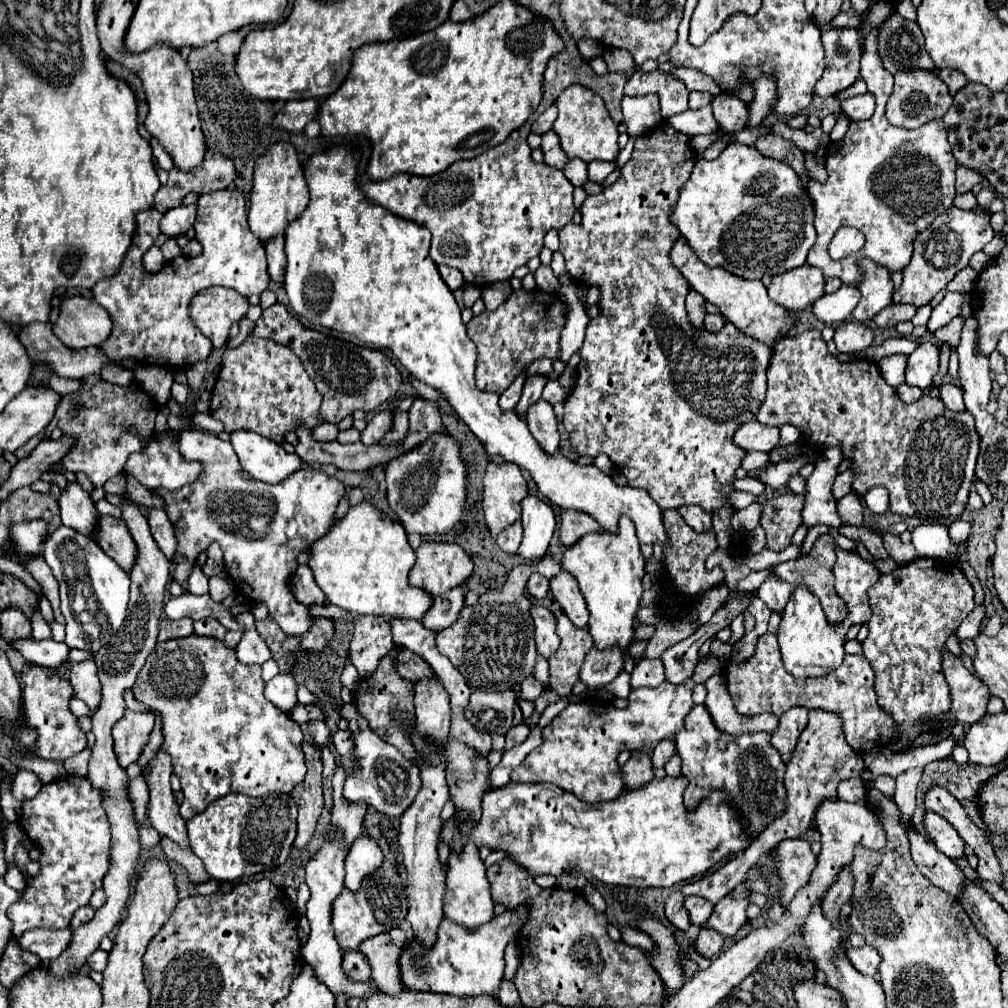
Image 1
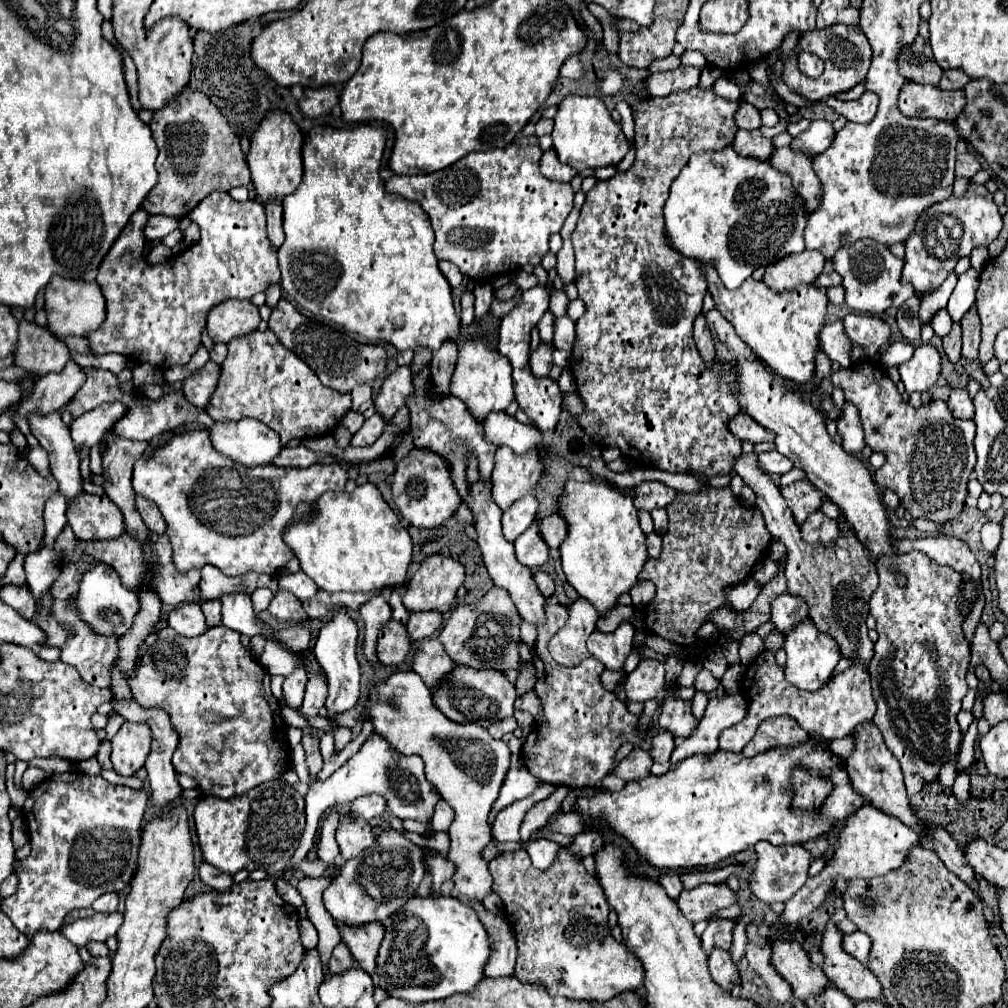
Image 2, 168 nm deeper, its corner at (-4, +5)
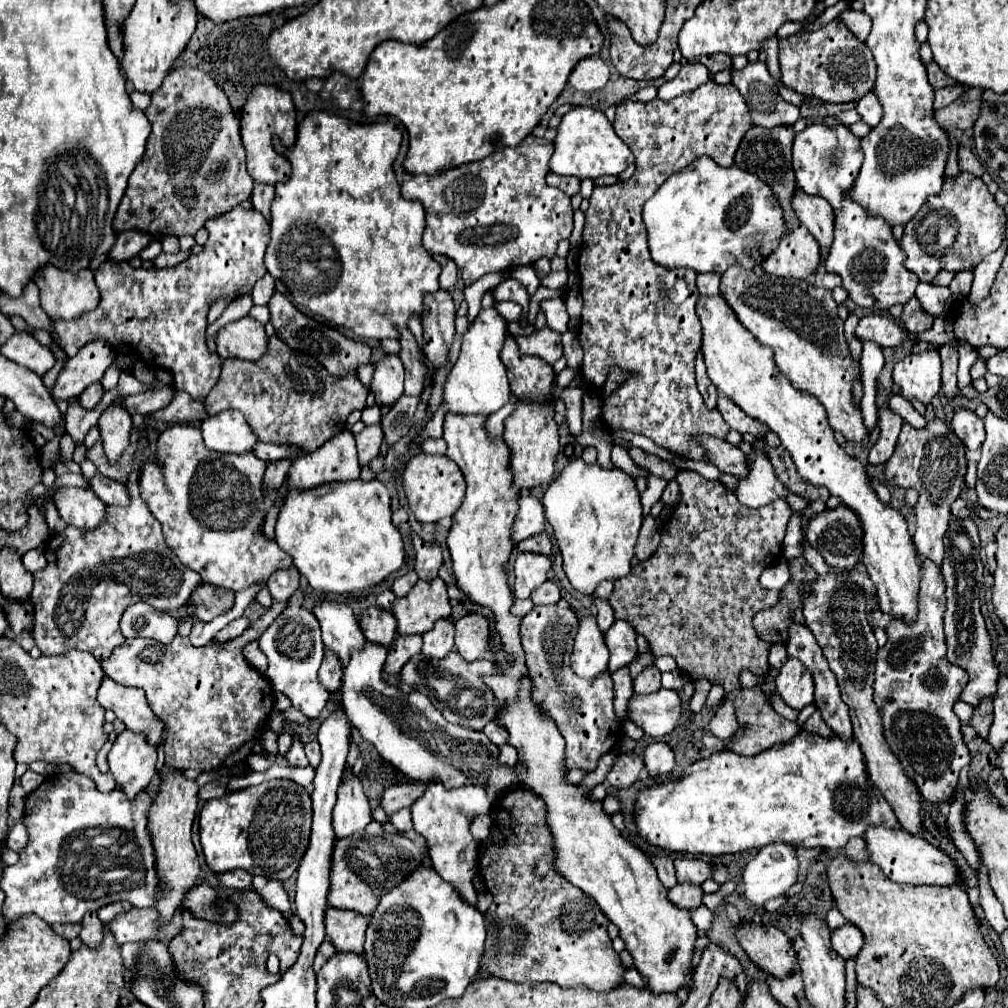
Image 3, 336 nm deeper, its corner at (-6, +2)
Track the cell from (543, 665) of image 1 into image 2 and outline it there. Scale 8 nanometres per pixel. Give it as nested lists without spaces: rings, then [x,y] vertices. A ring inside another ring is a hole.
[[[521,619],[521,624],[519,624],[519,626],[521,626],[520,636],[522,640],[533,648],[537,636],[536,627],[523,619]]]

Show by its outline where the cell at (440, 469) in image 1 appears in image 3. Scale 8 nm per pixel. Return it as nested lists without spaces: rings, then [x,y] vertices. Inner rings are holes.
[[[419,453],[413,457],[405,467],[405,493],[409,499],[409,505],[421,523],[437,523],[443,517],[453,517],[453,511],[461,505],[461,499],[465,495],[465,479],[461,471],[457,471],[455,463],[449,463],[449,459],[439,455],[425,455]]]

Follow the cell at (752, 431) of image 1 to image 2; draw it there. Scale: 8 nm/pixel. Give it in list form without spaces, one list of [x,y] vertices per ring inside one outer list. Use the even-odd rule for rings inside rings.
[[[739,412],[731,422],[729,422],[729,430],[735,438],[739,440],[749,440],[753,444],[757,442],[773,442],[775,440],[775,432],[763,428],[759,422],[755,422],[751,416],[747,416],[745,412]]]

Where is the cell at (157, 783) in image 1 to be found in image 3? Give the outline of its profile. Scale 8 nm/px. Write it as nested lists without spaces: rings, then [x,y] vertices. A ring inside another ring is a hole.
[[[103,677],[101,687],[97,691],[97,701],[103,709],[111,709],[125,723],[127,729],[141,731],[149,735],[149,741],[153,745],[159,745],[163,723],[157,715],[153,715],[141,689],[125,687],[109,677]]]

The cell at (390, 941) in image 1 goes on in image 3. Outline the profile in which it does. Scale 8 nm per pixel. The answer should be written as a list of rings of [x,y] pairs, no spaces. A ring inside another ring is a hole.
[[[337,907],[325,909],[325,935],[337,951],[363,953],[367,919],[357,911],[345,911]]]

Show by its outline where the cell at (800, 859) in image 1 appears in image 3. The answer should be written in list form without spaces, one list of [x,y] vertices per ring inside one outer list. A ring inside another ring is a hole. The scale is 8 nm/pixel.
[[[785,843],[765,845],[745,865],[743,895],[755,907],[763,907],[765,901],[785,895],[785,891],[797,881],[797,873],[799,861],[795,847]]]

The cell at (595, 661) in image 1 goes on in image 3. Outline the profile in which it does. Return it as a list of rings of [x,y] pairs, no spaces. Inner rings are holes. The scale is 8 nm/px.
[[[621,619],[611,625],[611,629],[605,635],[605,643],[611,651],[609,659],[609,671],[617,671],[633,661],[637,655],[637,643],[635,643],[635,631],[629,623],[623,623]]]

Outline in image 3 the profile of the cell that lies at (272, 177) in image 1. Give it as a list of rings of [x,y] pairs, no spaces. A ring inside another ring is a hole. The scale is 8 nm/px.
[[[263,83],[255,85],[245,105],[241,107],[241,139],[247,151],[247,171],[255,183],[277,185],[289,179],[291,165],[289,161],[285,161],[283,155],[279,155],[271,147],[271,139],[277,135],[283,141],[283,145],[293,145],[295,133],[297,133],[297,113],[291,95],[275,85],[263,85]]]

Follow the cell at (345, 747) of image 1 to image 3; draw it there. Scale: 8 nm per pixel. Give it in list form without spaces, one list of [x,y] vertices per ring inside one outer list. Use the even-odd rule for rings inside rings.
[[[407,781],[395,787],[385,789],[383,799],[381,799],[381,807],[385,809],[385,813],[395,813],[403,807],[411,807],[423,793],[425,793],[427,783],[423,781]]]

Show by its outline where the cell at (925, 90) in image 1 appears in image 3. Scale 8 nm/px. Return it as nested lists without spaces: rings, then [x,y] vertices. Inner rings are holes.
[[[981,87],[965,89],[965,93],[957,101],[953,101],[949,107],[933,111],[935,121],[945,131],[971,129],[979,117],[979,111],[981,111],[981,95],[983,95]]]

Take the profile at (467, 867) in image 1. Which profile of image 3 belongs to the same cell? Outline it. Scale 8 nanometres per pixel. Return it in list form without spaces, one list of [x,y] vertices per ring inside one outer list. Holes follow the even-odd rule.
[[[365,643],[361,649],[353,649],[351,659],[343,671],[343,681],[341,681],[341,701],[345,707],[345,713],[351,721],[351,725],[355,729],[359,729],[359,733],[363,735],[363,739],[371,741],[379,755],[393,763],[395,769],[399,769],[403,775],[409,775],[409,779],[417,779],[417,781],[441,781],[445,783],[445,787],[465,787],[465,785],[483,785],[485,791],[489,791],[489,801],[493,803],[499,795],[503,795],[507,789],[517,787],[517,775],[513,767],[501,767],[497,763],[497,753],[499,747],[493,745],[485,733],[481,731],[469,731],[467,727],[461,725],[453,725],[447,723],[441,715],[441,711],[437,711],[431,701],[423,695],[423,693],[411,693],[409,697],[401,695],[401,691],[397,687],[389,687],[387,683],[383,683],[381,679],[381,671],[383,671],[383,663],[387,657],[387,649],[383,645],[377,643]]]

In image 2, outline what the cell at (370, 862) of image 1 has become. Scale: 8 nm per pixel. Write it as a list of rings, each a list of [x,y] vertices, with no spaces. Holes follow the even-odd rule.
[[[345,814],[337,828],[337,844],[343,860],[353,860],[371,848],[371,844],[375,844],[375,836],[365,820],[351,820],[351,816]]]

